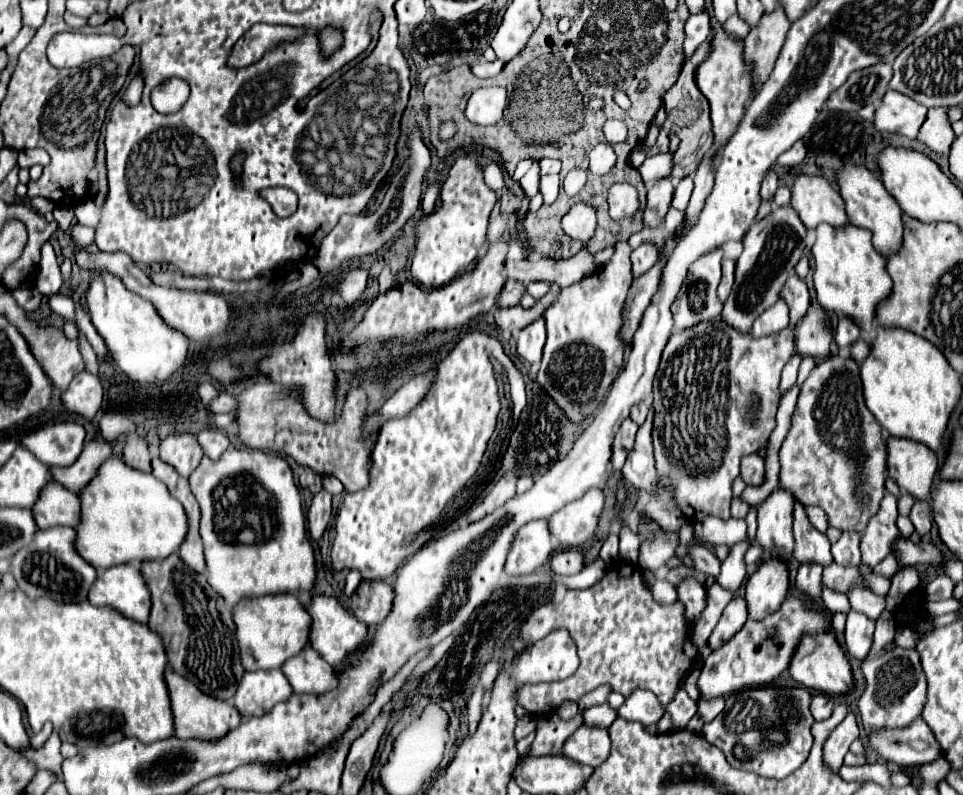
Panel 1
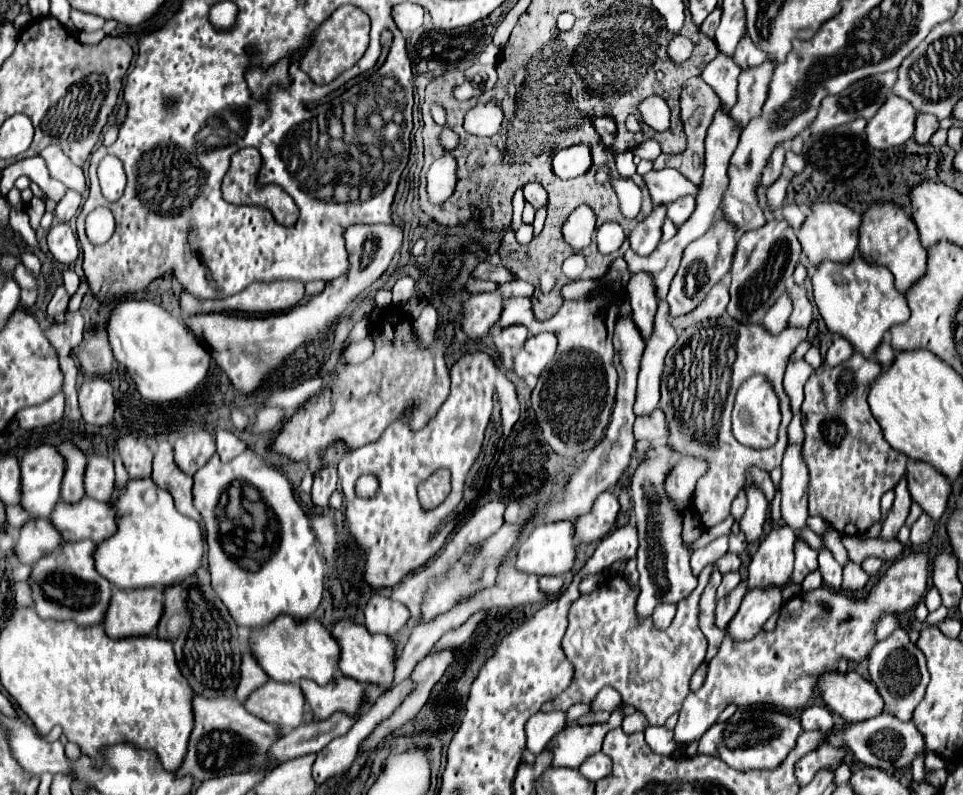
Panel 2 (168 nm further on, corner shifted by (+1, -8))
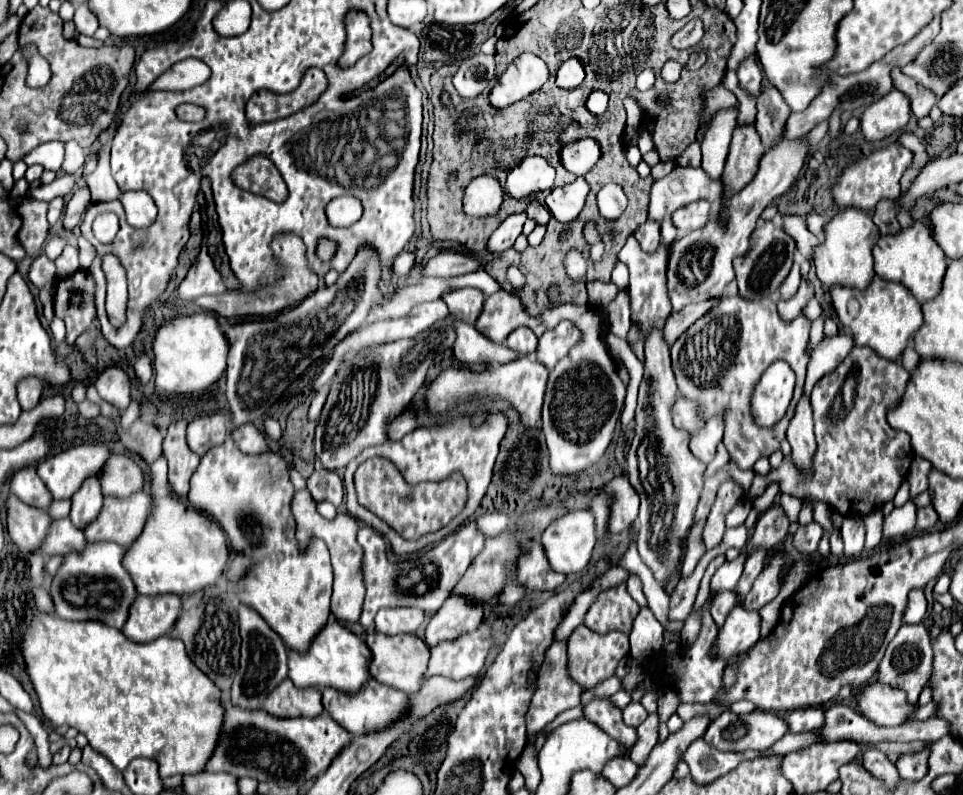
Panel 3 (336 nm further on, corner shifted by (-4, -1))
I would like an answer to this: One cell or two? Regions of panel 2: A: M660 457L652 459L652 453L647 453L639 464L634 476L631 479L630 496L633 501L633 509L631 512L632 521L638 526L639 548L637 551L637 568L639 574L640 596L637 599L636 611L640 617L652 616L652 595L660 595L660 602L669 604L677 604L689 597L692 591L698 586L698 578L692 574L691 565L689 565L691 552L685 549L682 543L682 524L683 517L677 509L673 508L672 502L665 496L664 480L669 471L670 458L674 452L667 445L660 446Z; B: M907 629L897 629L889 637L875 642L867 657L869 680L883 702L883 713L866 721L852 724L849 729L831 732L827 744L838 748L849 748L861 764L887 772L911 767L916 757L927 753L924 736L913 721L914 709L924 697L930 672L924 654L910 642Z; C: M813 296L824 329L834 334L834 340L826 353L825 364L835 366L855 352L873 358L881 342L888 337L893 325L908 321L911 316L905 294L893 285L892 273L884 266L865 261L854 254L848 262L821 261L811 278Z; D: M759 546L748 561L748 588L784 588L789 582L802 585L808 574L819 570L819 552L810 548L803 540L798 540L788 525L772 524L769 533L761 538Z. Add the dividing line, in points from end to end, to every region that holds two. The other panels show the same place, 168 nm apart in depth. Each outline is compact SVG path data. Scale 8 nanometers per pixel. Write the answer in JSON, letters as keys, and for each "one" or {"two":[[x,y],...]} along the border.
{"A":"one","B":{"two":[[883,712],[891,714],[902,721],[912,720]]},"C":{"two":[[834,335],[843,336],[855,351]]},"D":{"two":[[797,539],[793,545],[794,561],[790,575],[791,581]]}}

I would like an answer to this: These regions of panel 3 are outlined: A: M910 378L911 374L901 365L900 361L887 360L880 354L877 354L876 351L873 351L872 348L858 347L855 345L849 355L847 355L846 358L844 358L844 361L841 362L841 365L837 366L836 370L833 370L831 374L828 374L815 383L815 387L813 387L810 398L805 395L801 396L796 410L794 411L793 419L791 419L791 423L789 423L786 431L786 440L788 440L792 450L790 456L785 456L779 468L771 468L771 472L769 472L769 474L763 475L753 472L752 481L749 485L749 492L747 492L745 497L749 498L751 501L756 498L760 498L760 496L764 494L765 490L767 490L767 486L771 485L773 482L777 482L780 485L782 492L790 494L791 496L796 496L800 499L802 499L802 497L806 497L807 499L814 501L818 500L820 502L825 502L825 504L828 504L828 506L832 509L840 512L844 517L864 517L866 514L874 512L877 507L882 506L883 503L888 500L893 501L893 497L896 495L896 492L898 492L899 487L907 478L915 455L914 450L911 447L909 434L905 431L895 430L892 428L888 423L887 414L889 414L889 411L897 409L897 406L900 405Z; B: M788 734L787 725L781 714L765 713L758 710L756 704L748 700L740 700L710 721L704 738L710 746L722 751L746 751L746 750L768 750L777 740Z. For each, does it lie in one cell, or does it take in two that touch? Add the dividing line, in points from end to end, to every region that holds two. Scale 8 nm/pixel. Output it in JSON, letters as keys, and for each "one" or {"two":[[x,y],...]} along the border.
{"A":{"two":[[810,398],[815,443],[811,465],[809,471],[805,472],[792,461],[791,455]]},"B":{"two":[[727,707],[740,714],[749,713],[757,709]]}}

